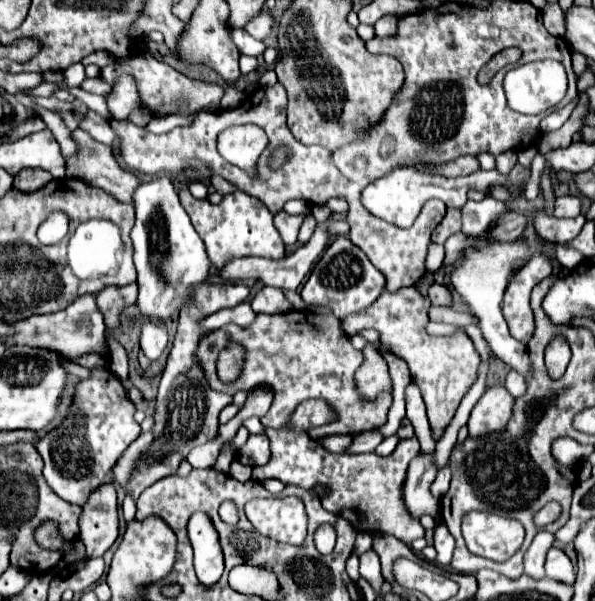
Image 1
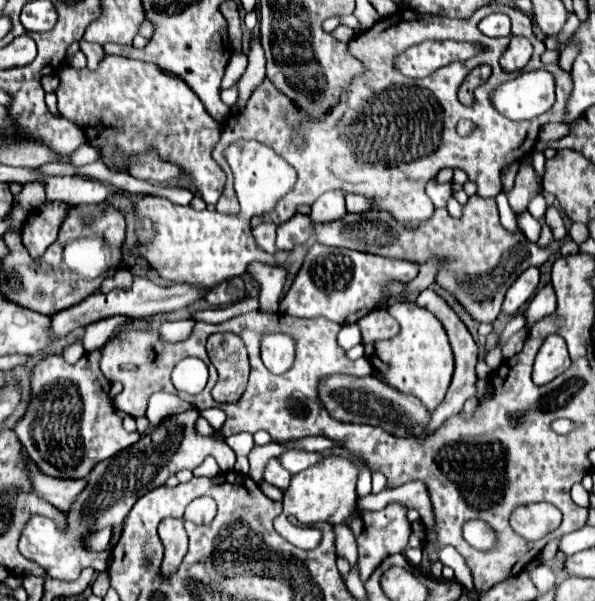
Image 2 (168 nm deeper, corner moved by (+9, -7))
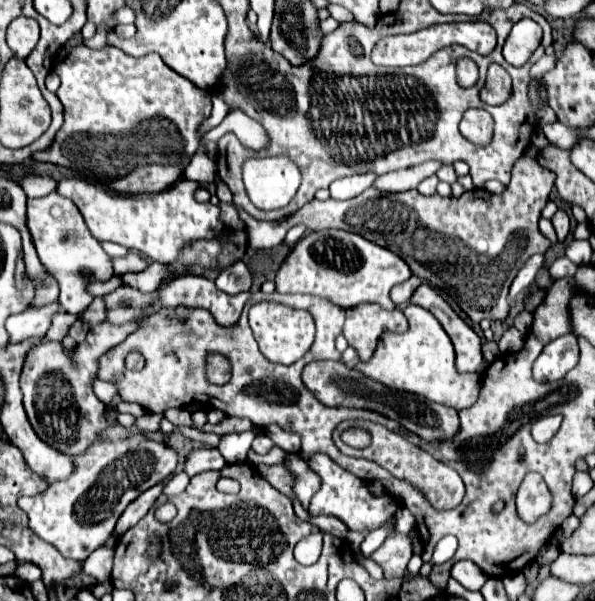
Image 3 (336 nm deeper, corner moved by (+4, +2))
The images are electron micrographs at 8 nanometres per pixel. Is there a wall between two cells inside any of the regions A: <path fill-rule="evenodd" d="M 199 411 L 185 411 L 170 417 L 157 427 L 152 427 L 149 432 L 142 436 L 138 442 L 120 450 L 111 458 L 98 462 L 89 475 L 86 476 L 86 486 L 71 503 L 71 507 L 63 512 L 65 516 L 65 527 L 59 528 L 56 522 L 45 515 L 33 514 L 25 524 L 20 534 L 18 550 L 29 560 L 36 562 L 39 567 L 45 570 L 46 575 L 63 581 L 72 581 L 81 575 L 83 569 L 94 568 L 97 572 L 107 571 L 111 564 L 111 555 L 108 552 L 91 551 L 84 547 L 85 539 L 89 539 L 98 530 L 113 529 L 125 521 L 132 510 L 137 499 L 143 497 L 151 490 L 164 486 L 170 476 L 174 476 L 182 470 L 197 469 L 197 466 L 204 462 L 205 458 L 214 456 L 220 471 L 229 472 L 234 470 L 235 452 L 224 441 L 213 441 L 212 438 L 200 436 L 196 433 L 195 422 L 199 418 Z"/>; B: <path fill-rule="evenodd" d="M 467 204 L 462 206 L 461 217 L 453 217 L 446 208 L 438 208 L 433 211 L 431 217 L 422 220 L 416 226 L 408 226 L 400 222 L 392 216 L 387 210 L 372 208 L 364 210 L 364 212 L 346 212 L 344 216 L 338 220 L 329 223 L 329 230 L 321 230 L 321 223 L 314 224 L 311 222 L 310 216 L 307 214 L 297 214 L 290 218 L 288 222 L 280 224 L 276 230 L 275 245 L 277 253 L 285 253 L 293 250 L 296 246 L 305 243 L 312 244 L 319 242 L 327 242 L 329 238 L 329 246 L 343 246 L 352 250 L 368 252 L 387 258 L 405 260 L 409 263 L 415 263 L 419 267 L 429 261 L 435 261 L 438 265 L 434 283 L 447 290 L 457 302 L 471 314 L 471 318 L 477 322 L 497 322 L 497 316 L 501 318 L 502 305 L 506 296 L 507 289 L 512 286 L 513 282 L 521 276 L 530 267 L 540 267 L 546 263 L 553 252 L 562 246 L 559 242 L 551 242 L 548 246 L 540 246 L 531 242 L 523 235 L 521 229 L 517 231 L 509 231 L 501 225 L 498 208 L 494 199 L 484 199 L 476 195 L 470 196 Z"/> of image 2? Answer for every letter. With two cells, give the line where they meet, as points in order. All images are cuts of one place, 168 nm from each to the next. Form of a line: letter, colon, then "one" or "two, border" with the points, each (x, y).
A: one
B: one

